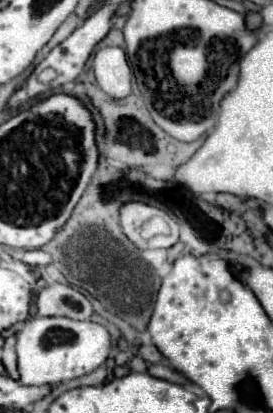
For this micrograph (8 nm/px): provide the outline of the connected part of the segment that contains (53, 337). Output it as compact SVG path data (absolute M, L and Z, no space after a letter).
M29 317L17 335L19 383L55 385L87 375L101 367L111 353L111 339L103 325L65 317Z

